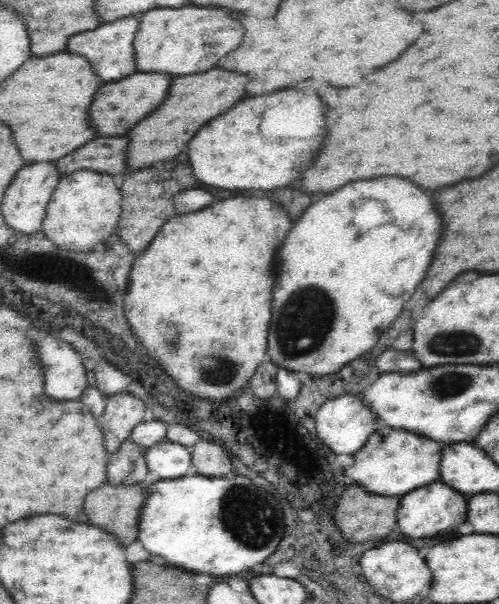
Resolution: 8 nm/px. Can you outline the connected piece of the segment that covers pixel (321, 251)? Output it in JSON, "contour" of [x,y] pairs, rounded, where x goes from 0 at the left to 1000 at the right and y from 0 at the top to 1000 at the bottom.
{"contour":[[[760,293],[760,296],[743,296],[743,300],[711,300],[699,303],[683,313],[675,313],[671,320],[663,320],[659,326],[627,336],[583,376],[583,382],[575,386],[563,412],[559,412],[559,425],[555,425],[555,442],[551,442],[551,482],[547,482],[547,525],[543,525],[543,545],[539,545],[537,558],[537,584],[535,593],[557,608],[589,614],[611,614],[619,621],[631,624],[651,624],[659,618],[679,614],[687,604],[695,604],[735,586],[756,568],[760,556],[776,548],[776,543],[796,528],[796,523],[812,512],[808,505],[820,502],[828,482],[836,478],[836,469],[844,469],[876,399],[884,389],[884,366],[868,346],[864,326],[856,320],[848,320],[836,306],[828,306],[816,296],[800,296],[800,293]]]}

